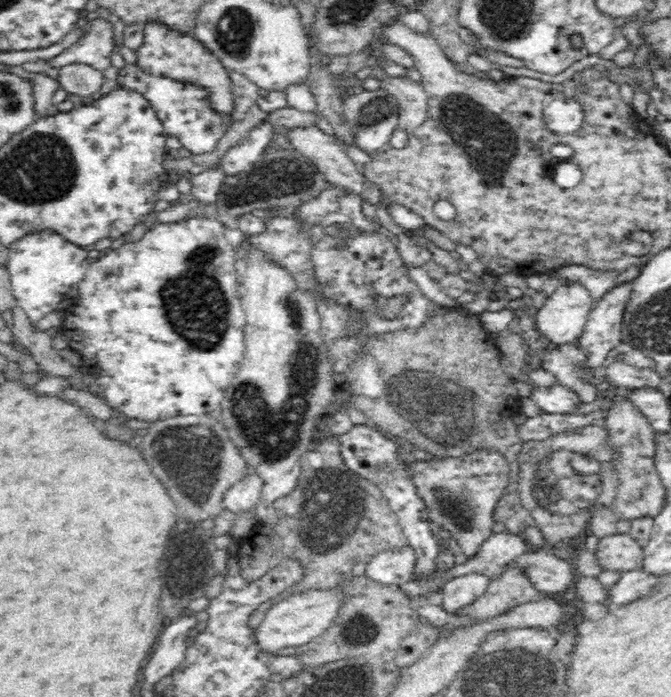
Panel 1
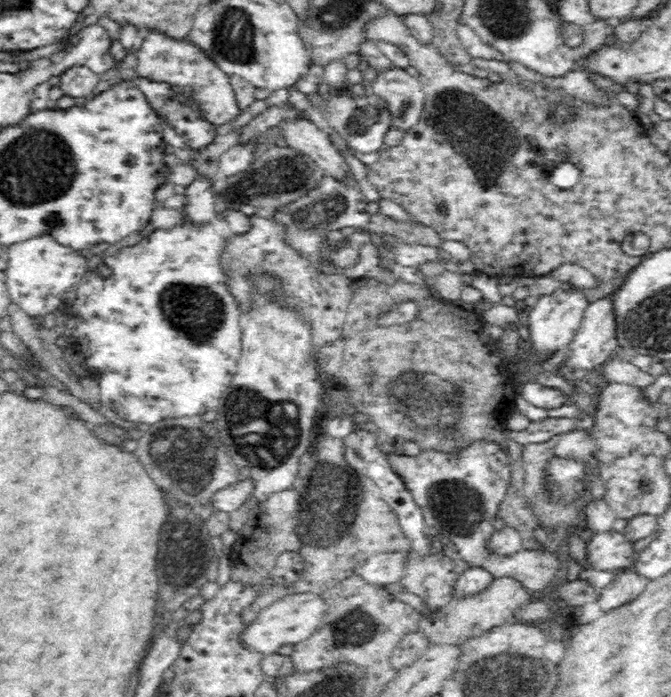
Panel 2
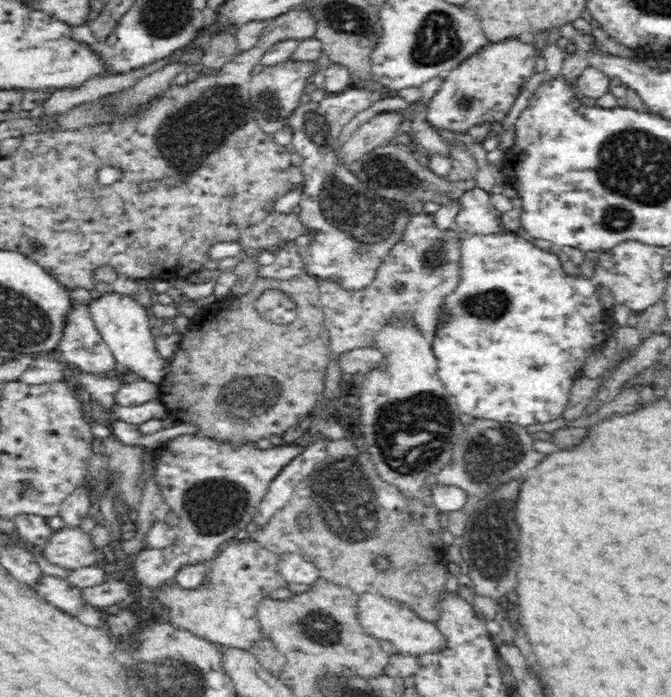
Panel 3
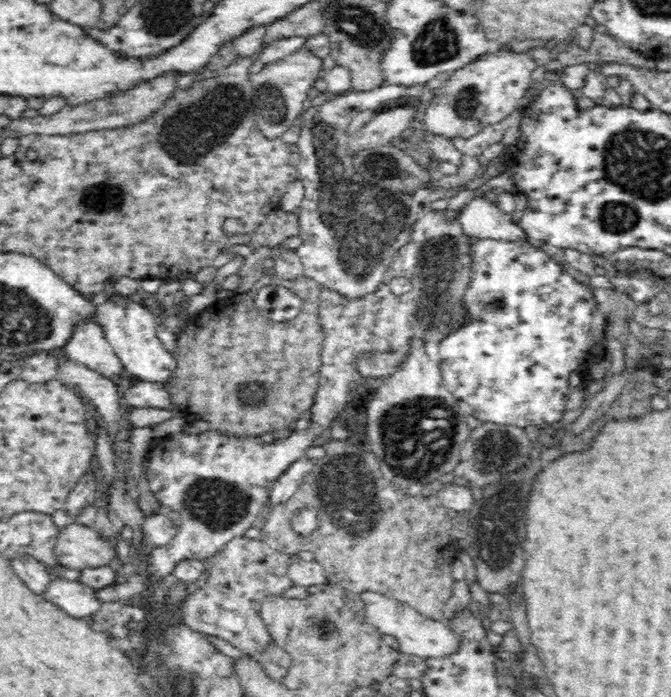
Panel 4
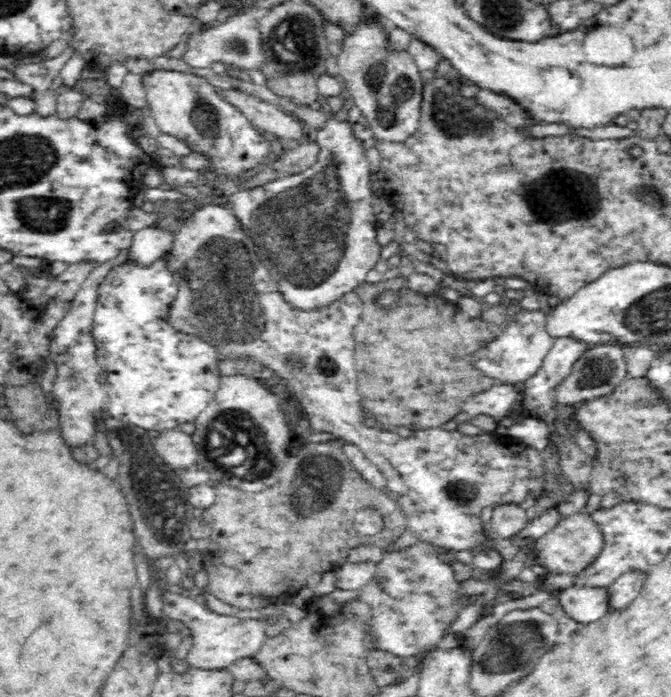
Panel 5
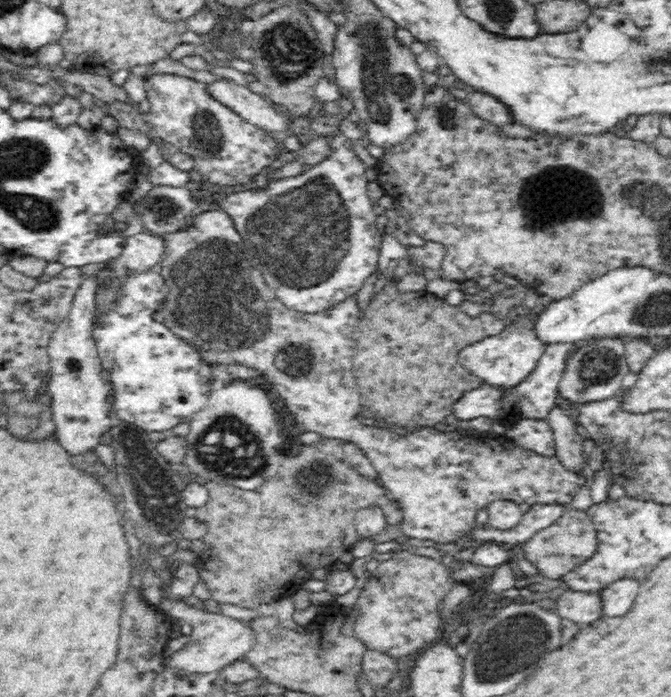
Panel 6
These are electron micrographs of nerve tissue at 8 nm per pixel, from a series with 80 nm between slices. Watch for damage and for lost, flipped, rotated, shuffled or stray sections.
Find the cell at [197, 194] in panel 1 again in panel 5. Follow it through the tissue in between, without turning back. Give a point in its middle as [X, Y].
[148, 245]

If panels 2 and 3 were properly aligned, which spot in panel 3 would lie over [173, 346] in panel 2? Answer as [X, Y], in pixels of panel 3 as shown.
[497, 346]

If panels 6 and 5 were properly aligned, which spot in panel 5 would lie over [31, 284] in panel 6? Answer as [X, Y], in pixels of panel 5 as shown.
[31, 284]

